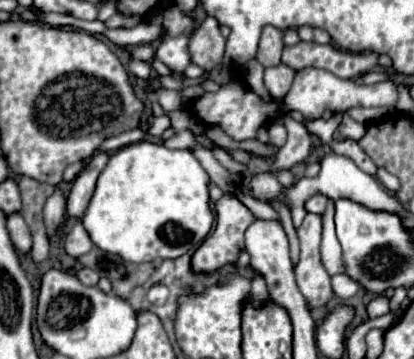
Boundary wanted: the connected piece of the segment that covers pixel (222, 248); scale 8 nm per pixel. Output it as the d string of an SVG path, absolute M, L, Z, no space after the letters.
M224 196L216 202L216 228L192 256L194 272L216 272L236 262L242 246L242 234L254 216L234 198Z

